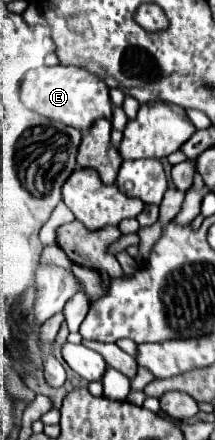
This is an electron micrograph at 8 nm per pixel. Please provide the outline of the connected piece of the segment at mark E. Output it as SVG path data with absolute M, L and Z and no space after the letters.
M43 66L37 70L29 70L21 82L21 100L37 114L73 126L81 132L87 132L95 120L111 118L113 114L109 88L99 76L83 68Z

